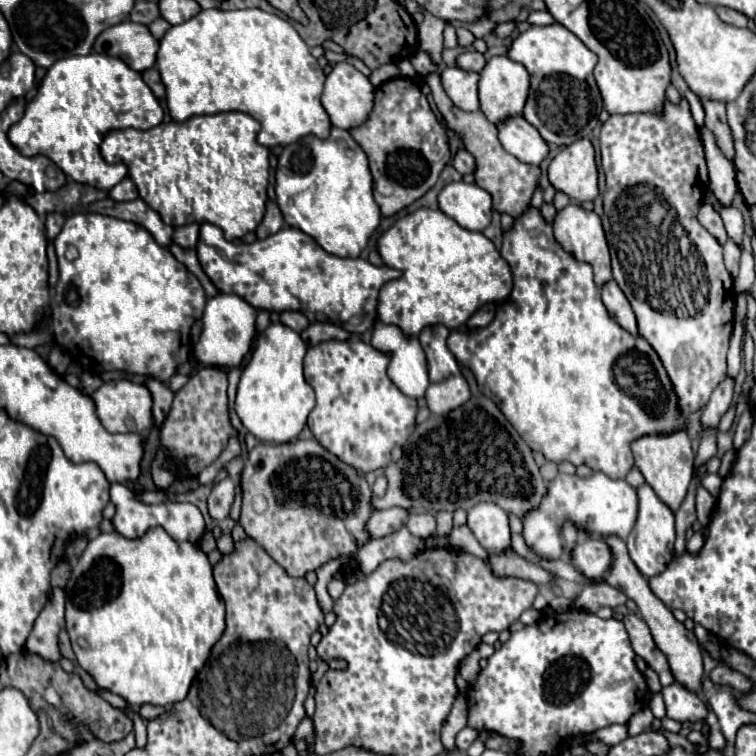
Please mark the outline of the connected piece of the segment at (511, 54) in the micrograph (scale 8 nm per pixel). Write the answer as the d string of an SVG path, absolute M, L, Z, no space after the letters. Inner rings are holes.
M552 23L546 27L532 25L526 33L520 33L514 39L514 43L508 51L508 59L524 65L530 75L530 95L528 95L528 101L524 107L524 119L528 123L532 123L550 145L566 147L592 133L592 129L598 125L598 115L602 111L602 95L600 95L600 89L598 89L594 73L592 73L598 59L574 33L570 33L560 23Z

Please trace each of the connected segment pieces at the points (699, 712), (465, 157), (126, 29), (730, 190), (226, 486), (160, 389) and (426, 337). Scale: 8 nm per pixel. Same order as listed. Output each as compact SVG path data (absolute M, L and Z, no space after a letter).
M672 683L662 687L662 697L666 703L666 715L680 723L700 723L708 717L706 701L700 699L698 693L682 687L680 683Z
M458 151L454 155L454 169L460 173L474 173L476 171L476 159L468 151Z
M124 21L106 29L100 33L94 45L96 53L120 57L130 69L136 69L138 73L156 65L158 49L160 41L154 39L150 29L134 21Z
M706 127L700 129L700 137L702 137L708 173L710 173L708 189L712 191L712 195L716 197L716 201L722 207L732 207L734 195L738 193L734 165L720 153L720 149L716 149L716 141L714 141L712 133L708 133Z
M224 477L222 481L214 483L212 493L208 497L208 513L214 521L226 519L230 515L230 507L234 501L234 481L230 477Z
M148 379L146 385L148 385L148 389L152 391L152 399L154 399L154 405L152 405L154 427L160 429L162 423L164 423L164 419L166 419L166 415L168 415L168 411L170 411L172 395L174 395L174 393L172 393L164 383L160 383L160 381L156 381L156 379Z
M434 325L434 327L424 329L418 337L420 345L428 357L428 373L430 373L432 383L444 381L444 379L460 373L458 361L446 343L448 335L450 335L450 331L444 325Z

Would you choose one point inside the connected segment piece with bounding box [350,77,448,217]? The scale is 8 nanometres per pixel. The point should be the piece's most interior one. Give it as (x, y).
(392, 137)

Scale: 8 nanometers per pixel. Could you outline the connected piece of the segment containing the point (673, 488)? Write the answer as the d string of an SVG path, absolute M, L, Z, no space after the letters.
M672 433L672 437L640 437L640 441L632 443L632 453L636 467L644 475L646 483L654 489L658 499L676 513L688 493L694 475L694 451L690 447L688 435Z

